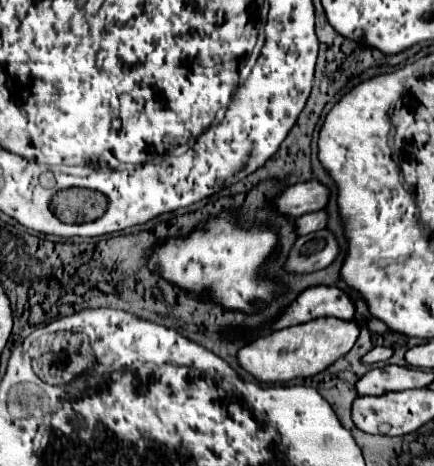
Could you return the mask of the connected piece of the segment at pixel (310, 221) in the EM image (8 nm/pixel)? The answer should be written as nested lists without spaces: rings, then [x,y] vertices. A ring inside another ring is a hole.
[[[315,211],[315,213],[307,213],[295,219],[295,233],[303,235],[303,233],[311,233],[317,229],[323,229],[327,223],[327,215],[325,211]]]

